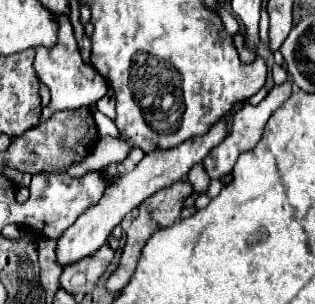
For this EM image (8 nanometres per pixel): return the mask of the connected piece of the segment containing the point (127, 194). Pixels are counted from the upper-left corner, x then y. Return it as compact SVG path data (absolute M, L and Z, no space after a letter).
M230 111L228 115L224 115L224 119L220 119L220 123L216 123L206 135L202 137L192 137L188 141L184 141L182 145L174 147L174 149L166 149L166 151L152 151L152 153L146 153L144 159L128 173L124 173L120 179L116 179L116 183L112 183L102 199L90 207L84 215L78 217L78 221L58 239L58 245L56 245L56 261L60 267L68 267L92 253L96 253L108 239L108 235L112 233L112 229L116 225L122 223L122 219L134 209L138 207L140 203L144 203L144 199L152 197L152 193L156 191L162 191L166 187L170 187L172 183L176 181L182 181L186 179L188 171L200 163L216 145L220 145L224 141L224 137L228 135L228 121L234 117L234 111Z

